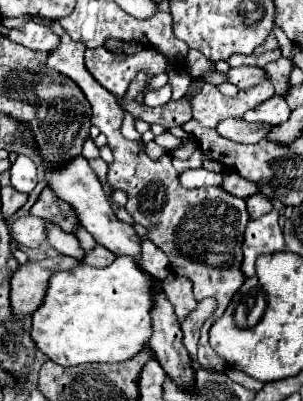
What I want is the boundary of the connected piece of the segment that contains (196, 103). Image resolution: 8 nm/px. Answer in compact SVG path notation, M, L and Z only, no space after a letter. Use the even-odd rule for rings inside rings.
M263 82L253 88L239 90L235 96L223 96L217 90L217 86L205 84L201 94L195 96L195 100L191 102L193 104L193 118L207 128L215 128L225 118L243 116L247 110L251 110L257 104L271 98L273 92L275 92L273 84Z

